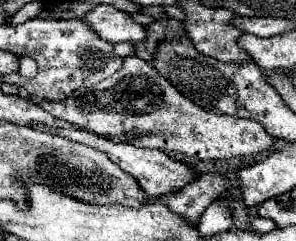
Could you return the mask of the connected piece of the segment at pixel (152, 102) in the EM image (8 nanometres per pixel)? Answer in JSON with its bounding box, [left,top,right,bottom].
[41,56,275,160]

